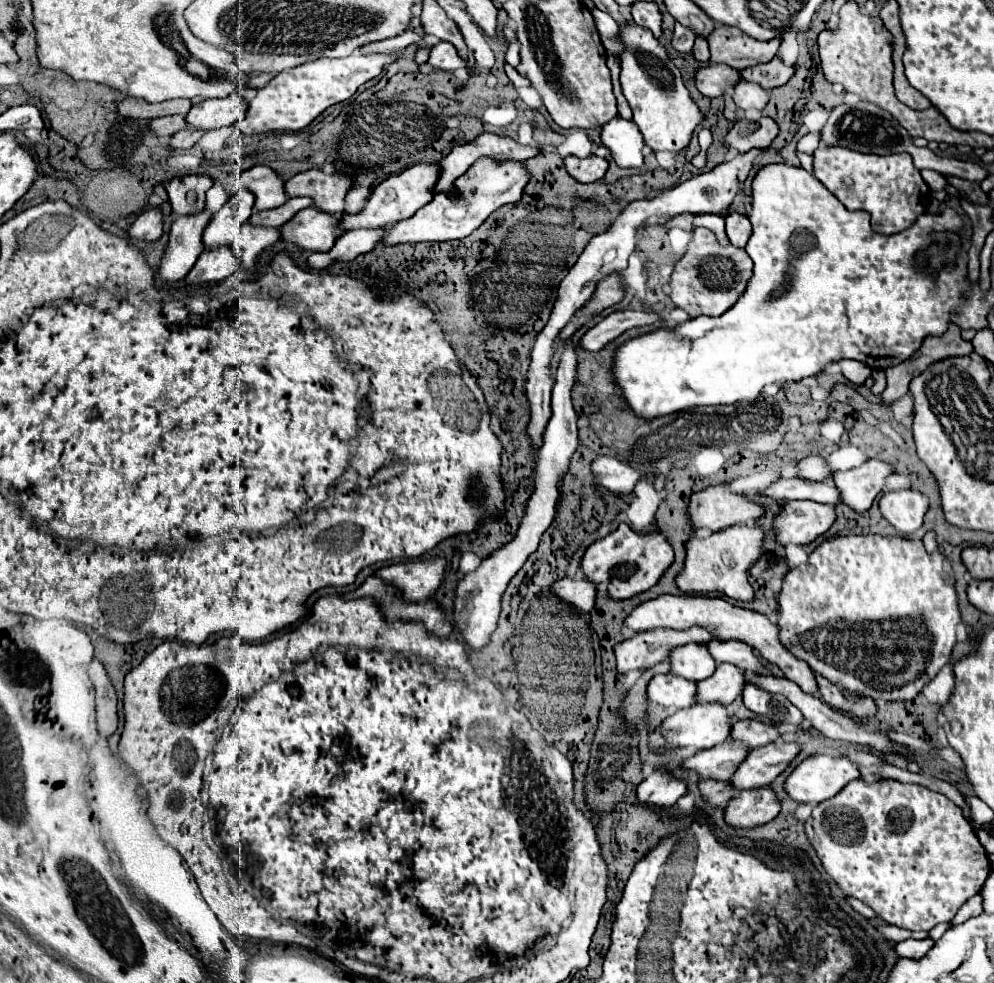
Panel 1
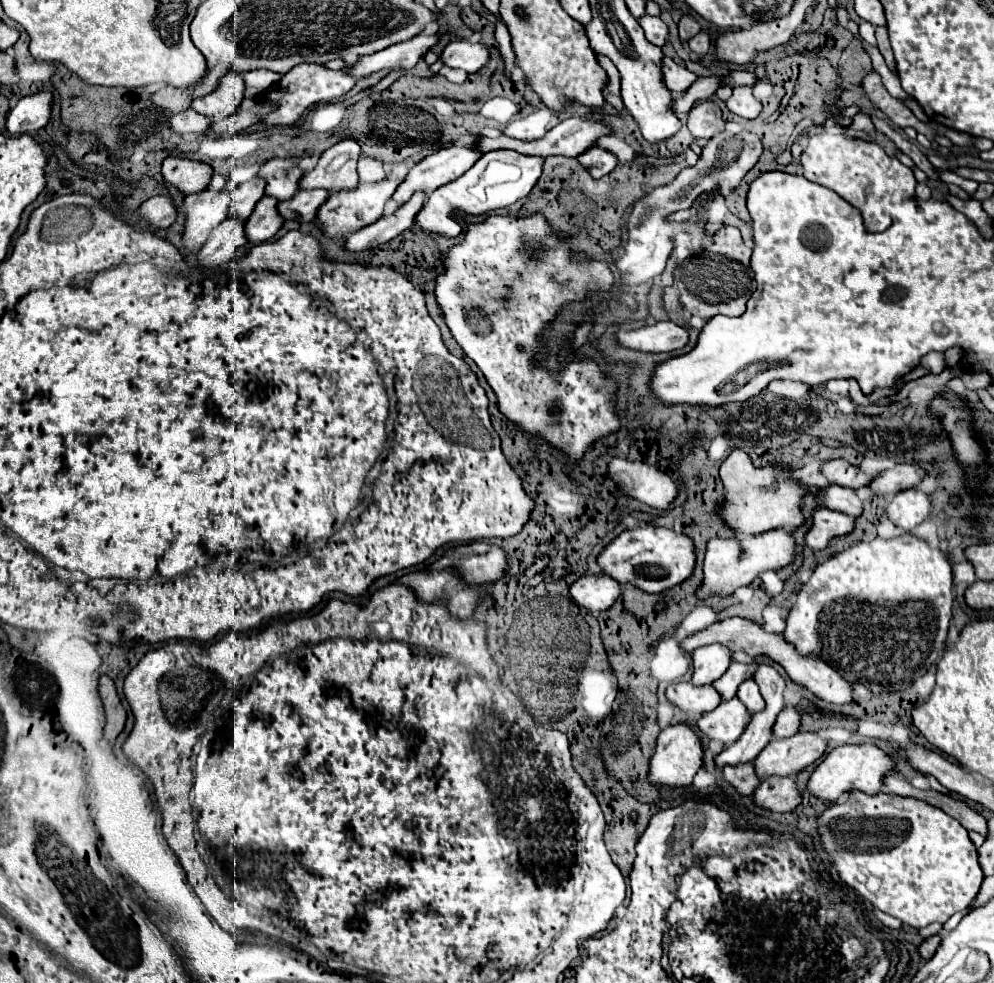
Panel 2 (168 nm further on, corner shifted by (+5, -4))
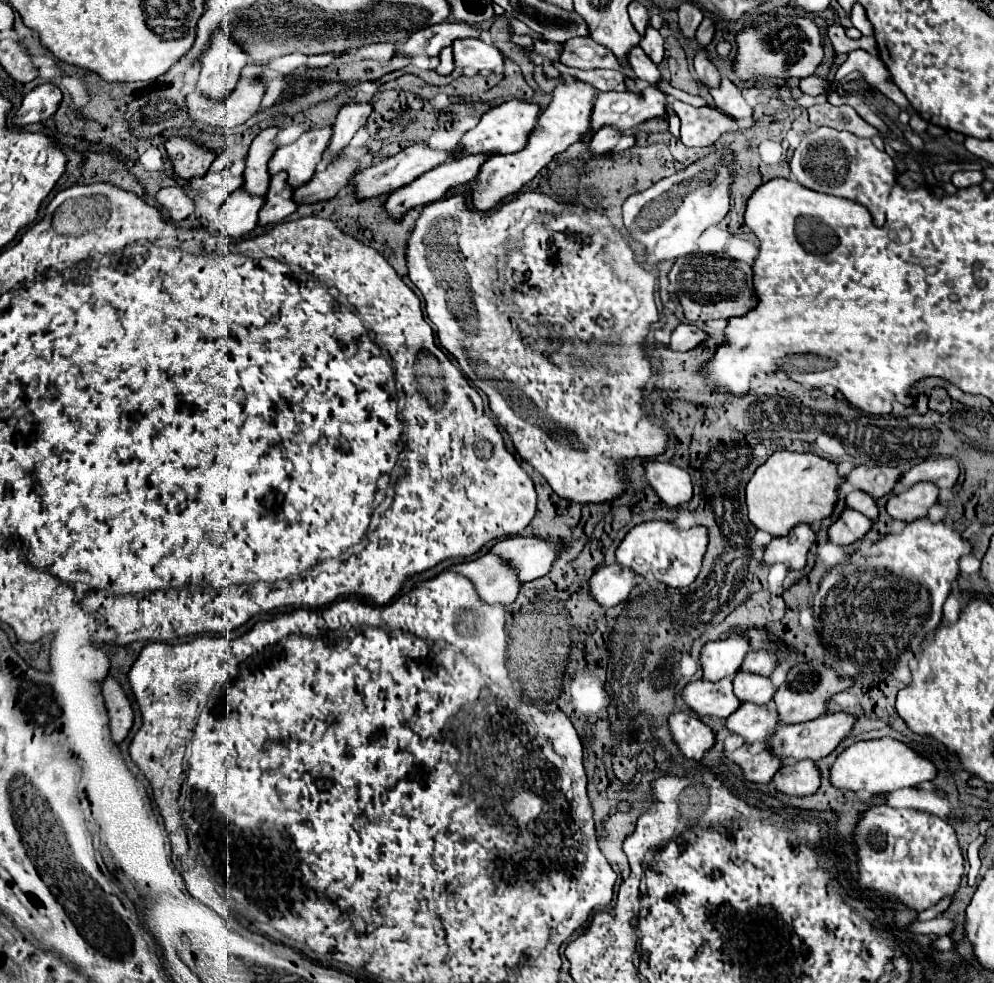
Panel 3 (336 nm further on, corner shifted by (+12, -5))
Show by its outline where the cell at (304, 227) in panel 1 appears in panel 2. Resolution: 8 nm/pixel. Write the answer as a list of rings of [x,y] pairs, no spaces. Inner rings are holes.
[[[386,178],[380,182],[372,182],[372,184],[358,184],[354,190],[340,190],[340,194],[330,194],[330,198],[318,210],[318,216],[316,216],[316,220],[322,226],[322,232],[330,238],[340,238],[376,222],[384,214],[384,204],[392,198],[400,182],[402,182],[400,178],[396,180]]]

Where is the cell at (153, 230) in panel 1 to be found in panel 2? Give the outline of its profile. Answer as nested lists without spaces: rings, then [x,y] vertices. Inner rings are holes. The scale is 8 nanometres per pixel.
[[[162,194],[162,196],[154,196],[150,200],[146,200],[142,206],[140,206],[140,216],[142,220],[146,220],[150,226],[156,226],[156,228],[168,228],[176,222],[176,216],[178,216],[178,210],[174,206],[174,200],[168,196],[168,194]]]

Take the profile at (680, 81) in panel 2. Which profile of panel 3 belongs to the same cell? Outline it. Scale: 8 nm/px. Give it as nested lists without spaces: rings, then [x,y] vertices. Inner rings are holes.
[[[635,47],[635,51],[631,51],[629,59],[631,59],[631,67],[633,67],[633,71],[635,71],[635,75],[639,79],[643,79],[643,81],[647,81],[651,85],[655,85],[655,83],[661,81],[659,65],[655,65],[651,61],[651,57],[645,55],[645,51],[641,47]]]

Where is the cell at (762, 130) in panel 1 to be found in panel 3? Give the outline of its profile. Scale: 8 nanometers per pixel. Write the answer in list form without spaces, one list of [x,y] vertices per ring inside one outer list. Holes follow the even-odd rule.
[[[729,149],[713,151],[685,169],[657,181],[649,189],[633,193],[625,199],[625,229],[645,247],[645,263],[655,267],[661,261],[697,253],[697,239],[701,233],[707,227],[719,223],[729,211],[729,193],[733,183],[729,171],[731,165],[733,153]]]

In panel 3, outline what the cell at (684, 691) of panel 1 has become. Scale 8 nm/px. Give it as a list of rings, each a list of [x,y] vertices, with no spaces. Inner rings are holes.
[[[721,679],[715,683],[707,681],[687,683],[681,689],[681,699],[699,717],[721,717],[721,719],[731,715],[731,711],[735,711],[735,707],[739,707],[741,703],[733,695],[731,679]]]

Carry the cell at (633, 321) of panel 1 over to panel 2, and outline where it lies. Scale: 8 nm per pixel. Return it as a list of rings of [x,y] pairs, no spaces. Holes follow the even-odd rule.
[[[658,322],[654,326],[644,326],[640,330],[620,330],[618,340],[626,348],[646,350],[646,352],[672,352],[680,350],[688,342],[688,332],[674,322]]]

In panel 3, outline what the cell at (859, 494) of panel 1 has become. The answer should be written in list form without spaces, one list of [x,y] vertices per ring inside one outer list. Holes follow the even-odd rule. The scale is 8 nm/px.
[[[937,457],[937,459],[925,459],[919,465],[905,471],[899,477],[897,487],[899,489],[909,489],[909,487],[913,487],[921,481],[929,481],[929,483],[935,483],[939,489],[949,489],[949,487],[953,487],[957,477],[959,477],[957,463],[953,459]]]

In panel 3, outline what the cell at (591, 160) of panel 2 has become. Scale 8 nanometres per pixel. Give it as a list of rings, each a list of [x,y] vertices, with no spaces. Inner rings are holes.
[[[601,127],[593,139],[589,141],[589,153],[591,155],[607,155],[609,151],[625,151],[629,147],[635,145],[635,137],[633,135],[619,135],[619,131],[615,131],[613,127]]]

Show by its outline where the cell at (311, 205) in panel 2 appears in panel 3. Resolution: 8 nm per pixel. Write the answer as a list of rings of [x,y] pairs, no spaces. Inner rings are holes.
[[[345,147],[339,161],[329,163],[323,171],[317,171],[307,185],[293,191],[293,201],[297,205],[315,205],[333,199],[349,185],[353,171],[359,167],[359,157],[365,153],[367,147]]]

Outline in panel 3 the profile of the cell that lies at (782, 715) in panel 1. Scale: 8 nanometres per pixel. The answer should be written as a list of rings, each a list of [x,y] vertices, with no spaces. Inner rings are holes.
[[[739,671],[733,679],[733,689],[735,689],[735,697],[739,701],[765,705],[773,699],[773,687],[771,687],[769,677],[761,677],[755,673]]]

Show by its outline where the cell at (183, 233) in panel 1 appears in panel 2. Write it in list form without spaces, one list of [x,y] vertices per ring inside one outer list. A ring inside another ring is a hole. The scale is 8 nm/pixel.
[[[206,188],[198,194],[188,194],[184,198],[182,212],[186,214],[186,228],[184,228],[186,250],[200,248],[206,242],[208,232],[228,216],[230,194],[232,194],[230,190],[214,192]]]

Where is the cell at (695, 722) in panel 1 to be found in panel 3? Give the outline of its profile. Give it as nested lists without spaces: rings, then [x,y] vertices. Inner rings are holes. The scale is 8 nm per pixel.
[[[741,703],[735,713],[725,719],[725,727],[751,741],[767,741],[767,735],[777,727],[777,713],[767,711],[767,707],[755,707],[753,703]]]

